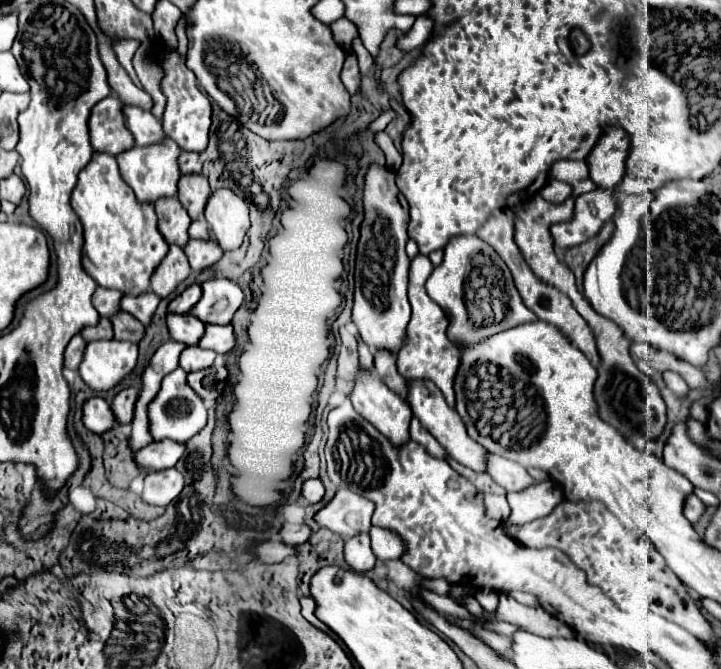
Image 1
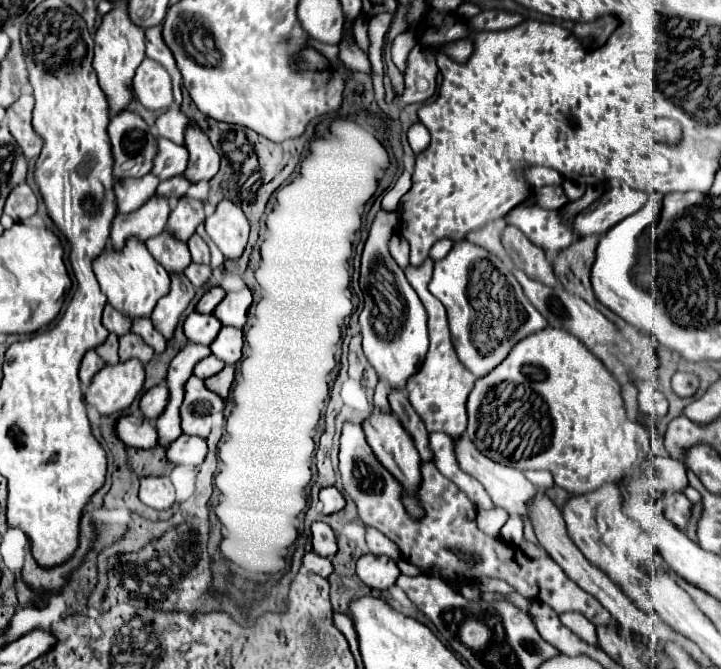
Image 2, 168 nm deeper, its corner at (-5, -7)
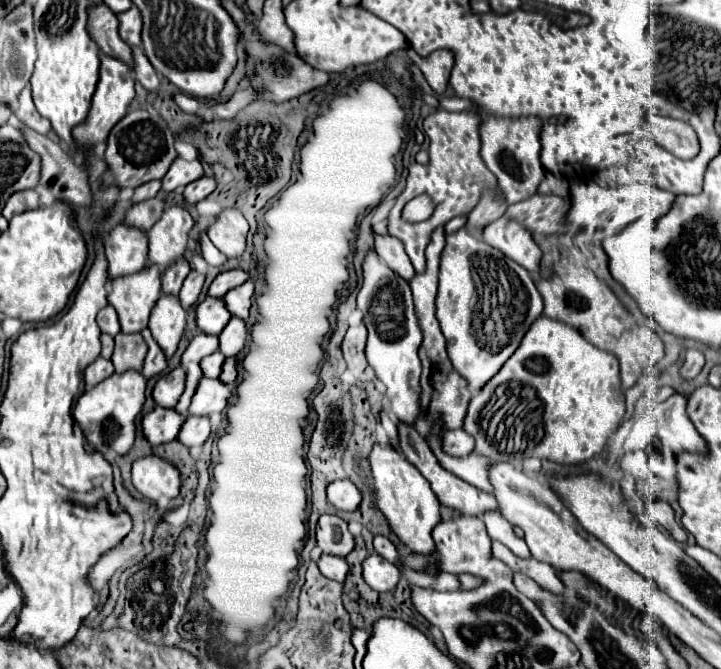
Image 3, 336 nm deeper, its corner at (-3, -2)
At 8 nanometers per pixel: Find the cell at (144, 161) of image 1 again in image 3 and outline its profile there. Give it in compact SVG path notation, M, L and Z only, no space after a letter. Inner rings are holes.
M115 226L105 240L105 258L109 280L141 272L147 262L147 236L137 228Z

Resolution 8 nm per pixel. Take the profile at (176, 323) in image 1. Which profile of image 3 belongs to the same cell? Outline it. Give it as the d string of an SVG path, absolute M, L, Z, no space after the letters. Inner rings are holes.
M205 298L197 306L197 326L207 334L221 334L225 324L231 320L231 314L223 298Z

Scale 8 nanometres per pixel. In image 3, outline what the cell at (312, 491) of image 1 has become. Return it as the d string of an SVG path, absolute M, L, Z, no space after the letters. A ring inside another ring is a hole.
M337 480L329 484L327 488L327 498L331 504L335 504L341 510L355 512L361 504L361 492L351 480Z

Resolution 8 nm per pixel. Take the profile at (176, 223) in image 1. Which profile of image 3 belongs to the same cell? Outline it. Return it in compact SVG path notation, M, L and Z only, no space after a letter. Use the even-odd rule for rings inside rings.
M179 260L173 268L169 268L169 272L163 272L161 274L161 292L163 294L171 294L171 296L177 296L179 294L179 290L181 290L181 286L183 286L183 280L185 280L185 276L189 274L189 264L183 260Z

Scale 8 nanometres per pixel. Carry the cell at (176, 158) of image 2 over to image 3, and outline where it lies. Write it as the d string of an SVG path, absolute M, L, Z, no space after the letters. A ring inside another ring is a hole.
M181 156L173 162L173 168L169 168L169 172L165 174L165 180L163 180L163 190L169 194L169 192L175 192L177 188L185 188L187 184L203 178L203 166L199 160L193 160L193 162L187 162L183 160Z

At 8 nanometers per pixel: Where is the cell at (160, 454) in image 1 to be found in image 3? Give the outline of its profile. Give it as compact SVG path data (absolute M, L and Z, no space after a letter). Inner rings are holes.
M189 416L179 432L179 440L185 442L185 446L195 448L203 446L209 434L211 434L211 420L207 416Z

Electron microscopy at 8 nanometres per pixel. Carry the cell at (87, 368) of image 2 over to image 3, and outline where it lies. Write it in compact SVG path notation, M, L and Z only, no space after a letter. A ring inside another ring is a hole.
M97 358L93 364L89 364L89 368L85 370L85 386L87 390L91 390L93 386L97 386L99 382L103 382L105 378L109 378L113 374L113 364L111 360L105 360L105 358Z

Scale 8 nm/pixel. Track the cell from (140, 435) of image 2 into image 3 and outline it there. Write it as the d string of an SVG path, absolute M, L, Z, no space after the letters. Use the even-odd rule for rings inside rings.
M157 406L153 412L143 416L143 432L153 446L159 446L175 440L185 420L187 416L179 414L175 408Z

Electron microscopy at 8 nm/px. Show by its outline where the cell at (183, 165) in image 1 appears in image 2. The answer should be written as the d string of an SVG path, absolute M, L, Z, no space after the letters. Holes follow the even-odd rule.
M175 175L171 179L161 181L157 187L157 193L167 193L167 197L183 197L189 187L191 187L191 181L187 177Z

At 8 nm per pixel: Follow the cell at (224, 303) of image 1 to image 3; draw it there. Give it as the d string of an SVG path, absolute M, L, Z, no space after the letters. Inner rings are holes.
M247 280L245 284L241 284L241 288L233 288L233 292L229 292L223 300L229 306L229 312L241 318L251 310L251 298L253 298L253 280Z

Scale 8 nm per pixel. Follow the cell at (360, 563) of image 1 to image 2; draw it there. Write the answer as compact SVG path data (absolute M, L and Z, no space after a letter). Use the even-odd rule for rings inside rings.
M363 555L357 561L357 575L363 583L375 589L389 589L399 577L397 563L387 555Z

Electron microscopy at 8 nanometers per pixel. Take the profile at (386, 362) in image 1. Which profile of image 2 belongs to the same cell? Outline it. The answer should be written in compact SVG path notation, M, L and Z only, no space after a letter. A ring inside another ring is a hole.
M391 389L391 393L389 393L389 405L391 405L393 413L399 417L401 425L415 439L415 445L419 449L421 459L423 461L431 461L431 451L427 451L427 429L423 425L423 419L417 415L417 411L413 409L413 405L409 403L407 395L403 391L399 391L399 389Z

